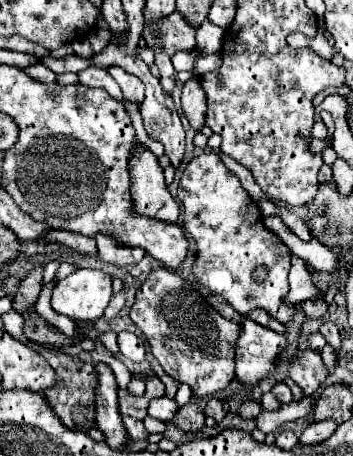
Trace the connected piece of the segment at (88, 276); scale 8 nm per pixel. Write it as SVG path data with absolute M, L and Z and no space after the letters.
M75 270L55 284L51 308L75 322L93 322L103 316L111 294L109 276L99 270Z

